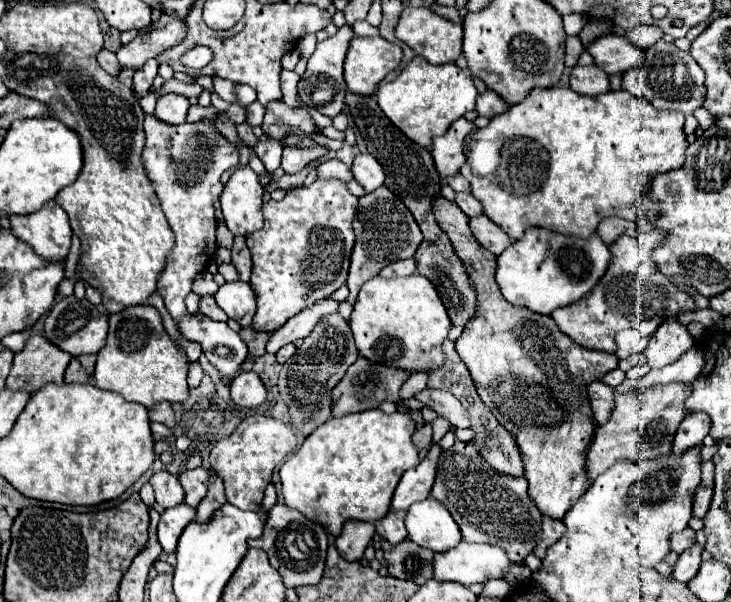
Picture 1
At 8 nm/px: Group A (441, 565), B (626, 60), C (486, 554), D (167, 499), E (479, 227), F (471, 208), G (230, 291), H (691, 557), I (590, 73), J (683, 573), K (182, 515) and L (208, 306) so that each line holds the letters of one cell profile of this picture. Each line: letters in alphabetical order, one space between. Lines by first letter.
A C
B
D
E
F
G
H J
I
K
L

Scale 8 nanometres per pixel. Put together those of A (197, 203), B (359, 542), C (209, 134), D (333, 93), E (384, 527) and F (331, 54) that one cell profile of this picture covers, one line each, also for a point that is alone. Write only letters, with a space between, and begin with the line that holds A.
A C
B
D F
E

